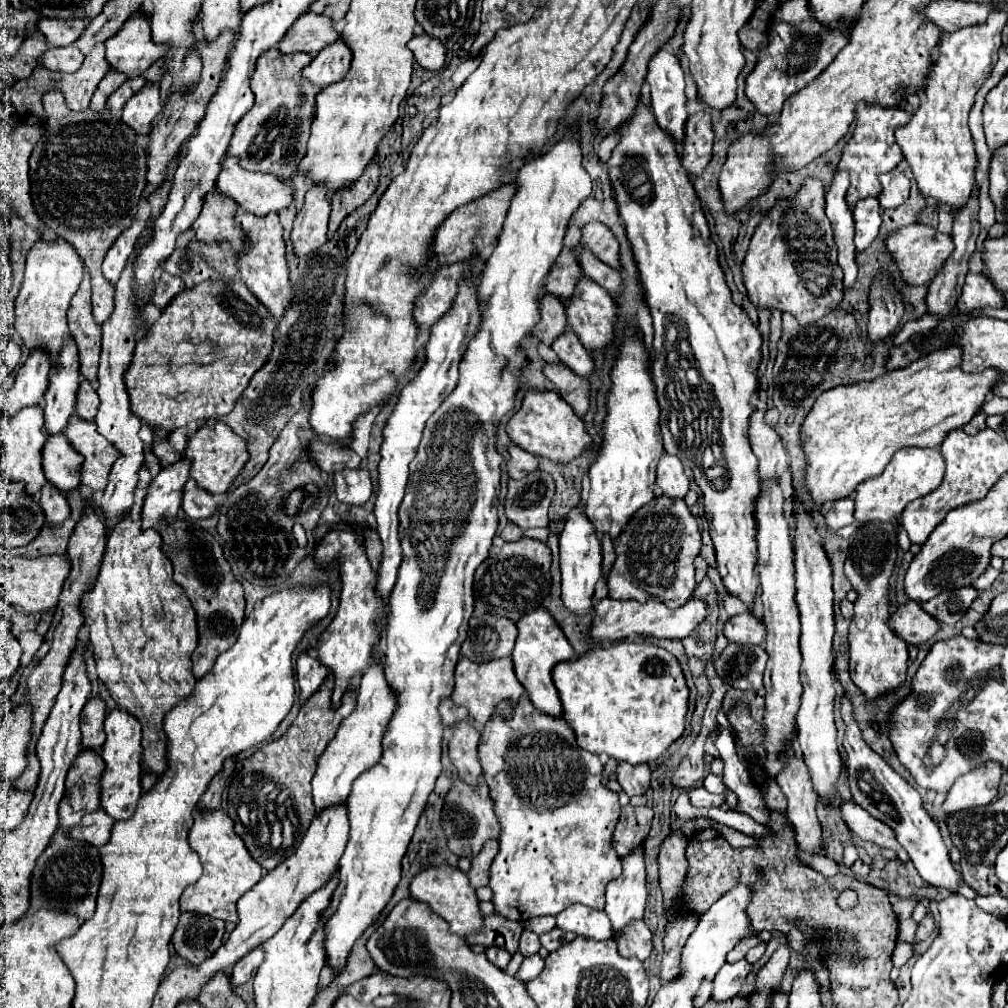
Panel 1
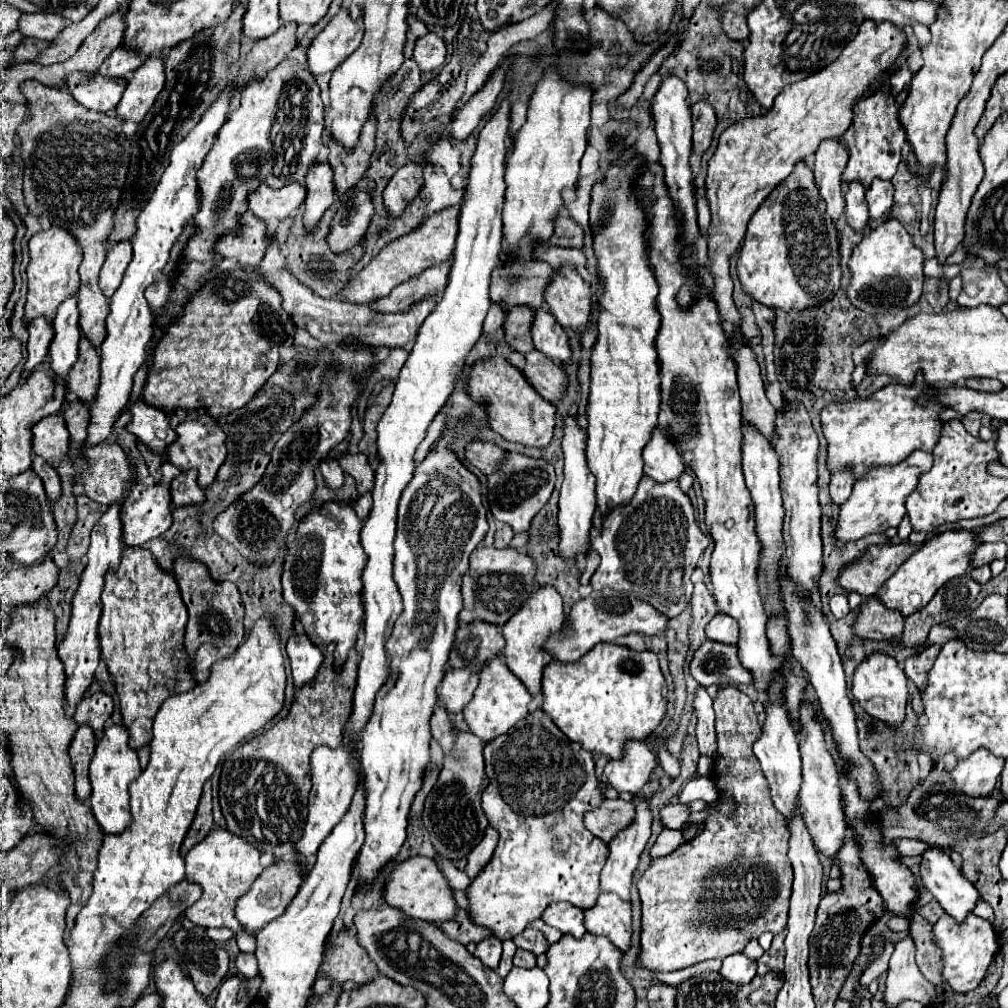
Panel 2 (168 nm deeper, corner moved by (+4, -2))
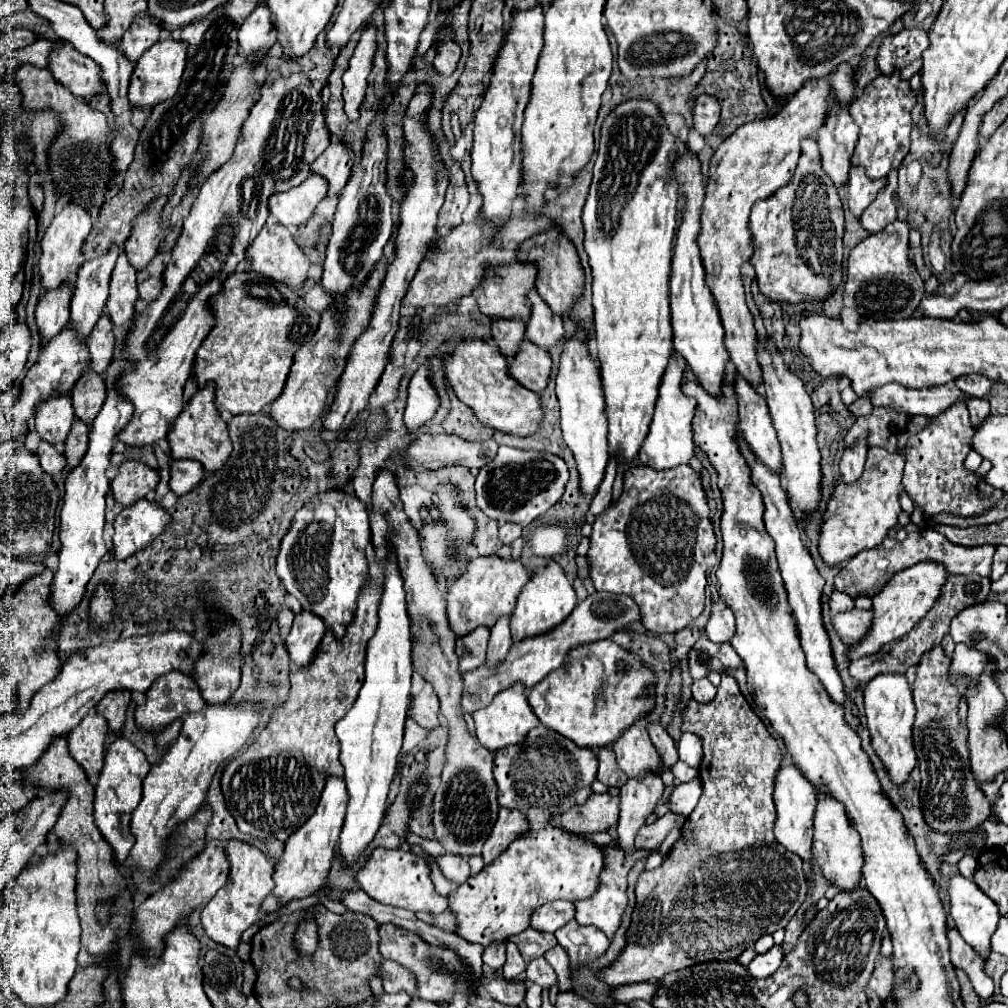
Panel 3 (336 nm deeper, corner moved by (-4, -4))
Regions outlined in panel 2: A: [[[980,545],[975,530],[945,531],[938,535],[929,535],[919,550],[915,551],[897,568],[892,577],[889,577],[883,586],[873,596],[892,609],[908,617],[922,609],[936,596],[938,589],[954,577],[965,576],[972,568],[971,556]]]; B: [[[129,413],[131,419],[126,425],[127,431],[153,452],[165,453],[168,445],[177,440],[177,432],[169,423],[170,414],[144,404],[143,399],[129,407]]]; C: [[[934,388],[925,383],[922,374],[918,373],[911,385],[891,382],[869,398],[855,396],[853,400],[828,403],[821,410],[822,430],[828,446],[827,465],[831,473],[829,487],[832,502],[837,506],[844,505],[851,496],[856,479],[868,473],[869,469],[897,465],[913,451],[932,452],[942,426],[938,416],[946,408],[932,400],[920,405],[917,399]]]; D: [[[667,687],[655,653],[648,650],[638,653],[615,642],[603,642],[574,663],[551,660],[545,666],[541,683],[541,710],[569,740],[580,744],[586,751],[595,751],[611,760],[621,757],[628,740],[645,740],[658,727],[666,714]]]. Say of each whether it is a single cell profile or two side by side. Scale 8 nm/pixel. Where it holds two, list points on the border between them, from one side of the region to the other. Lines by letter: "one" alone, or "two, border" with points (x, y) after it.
A: one
B: one
C: two, border (831, 473), (848, 467), (856, 478)
D: one

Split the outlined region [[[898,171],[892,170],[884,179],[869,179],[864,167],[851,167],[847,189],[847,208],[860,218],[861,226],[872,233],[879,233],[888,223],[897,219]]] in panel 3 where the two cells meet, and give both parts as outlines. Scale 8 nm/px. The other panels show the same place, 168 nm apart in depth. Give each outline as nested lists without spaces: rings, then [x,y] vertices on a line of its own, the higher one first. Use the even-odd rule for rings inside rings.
[[[852,166],[849,170],[849,179],[846,186],[849,189],[846,207],[851,210],[852,215],[860,218],[886,184],[887,178],[881,180],[869,179],[864,167]]]
[[[892,170],[891,174],[887,175],[887,184],[860,216],[861,226],[870,231],[870,234],[879,233],[888,223],[897,219],[897,177],[897,170]]]

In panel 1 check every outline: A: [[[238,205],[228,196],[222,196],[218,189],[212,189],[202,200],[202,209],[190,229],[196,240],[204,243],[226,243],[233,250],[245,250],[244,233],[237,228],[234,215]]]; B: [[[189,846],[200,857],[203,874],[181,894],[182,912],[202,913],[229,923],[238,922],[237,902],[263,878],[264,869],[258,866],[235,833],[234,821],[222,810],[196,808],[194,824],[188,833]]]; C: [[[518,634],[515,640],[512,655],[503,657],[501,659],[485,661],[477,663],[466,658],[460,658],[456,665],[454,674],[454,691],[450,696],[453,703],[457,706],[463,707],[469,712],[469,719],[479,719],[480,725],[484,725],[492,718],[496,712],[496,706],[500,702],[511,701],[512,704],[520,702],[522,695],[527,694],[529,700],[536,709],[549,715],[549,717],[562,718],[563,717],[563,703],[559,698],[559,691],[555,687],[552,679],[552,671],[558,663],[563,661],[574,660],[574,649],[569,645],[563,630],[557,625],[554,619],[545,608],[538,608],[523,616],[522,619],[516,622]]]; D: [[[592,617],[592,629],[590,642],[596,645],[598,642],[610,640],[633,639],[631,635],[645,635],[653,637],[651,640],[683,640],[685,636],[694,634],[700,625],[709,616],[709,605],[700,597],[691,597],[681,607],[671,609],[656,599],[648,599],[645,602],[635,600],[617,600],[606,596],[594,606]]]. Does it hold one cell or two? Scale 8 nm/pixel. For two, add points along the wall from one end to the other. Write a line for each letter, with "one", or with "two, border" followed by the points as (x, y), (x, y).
A: one
B: one
C: two, border (510, 655), (514, 675), (526, 693)
D: one

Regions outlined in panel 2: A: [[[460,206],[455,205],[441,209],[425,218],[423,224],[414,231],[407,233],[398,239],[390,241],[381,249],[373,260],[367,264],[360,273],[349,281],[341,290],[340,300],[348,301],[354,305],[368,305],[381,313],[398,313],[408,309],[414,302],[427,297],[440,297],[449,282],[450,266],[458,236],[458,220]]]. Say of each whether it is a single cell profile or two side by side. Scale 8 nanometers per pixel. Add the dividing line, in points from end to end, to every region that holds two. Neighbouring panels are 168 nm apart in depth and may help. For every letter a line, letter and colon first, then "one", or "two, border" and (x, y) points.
A: two, border (451, 258), (444, 263), (425, 268), (397, 284), (385, 296), (369, 303)

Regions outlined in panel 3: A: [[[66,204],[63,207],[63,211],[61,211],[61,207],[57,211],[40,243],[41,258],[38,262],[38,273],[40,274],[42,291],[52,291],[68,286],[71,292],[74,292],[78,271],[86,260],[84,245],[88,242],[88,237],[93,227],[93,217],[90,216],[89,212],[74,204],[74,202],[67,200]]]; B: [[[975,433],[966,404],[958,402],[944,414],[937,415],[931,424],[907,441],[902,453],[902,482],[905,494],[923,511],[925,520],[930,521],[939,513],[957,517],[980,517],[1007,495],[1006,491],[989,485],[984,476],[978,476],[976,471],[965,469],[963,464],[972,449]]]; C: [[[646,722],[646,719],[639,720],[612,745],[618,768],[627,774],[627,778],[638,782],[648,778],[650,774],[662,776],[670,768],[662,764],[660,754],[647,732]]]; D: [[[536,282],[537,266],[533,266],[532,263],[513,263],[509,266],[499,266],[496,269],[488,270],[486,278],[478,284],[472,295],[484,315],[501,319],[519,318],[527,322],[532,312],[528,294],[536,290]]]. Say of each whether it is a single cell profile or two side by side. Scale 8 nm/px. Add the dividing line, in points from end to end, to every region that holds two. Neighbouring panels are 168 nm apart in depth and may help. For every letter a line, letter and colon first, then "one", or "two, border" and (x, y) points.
A: one
B: one
C: one
D: one

